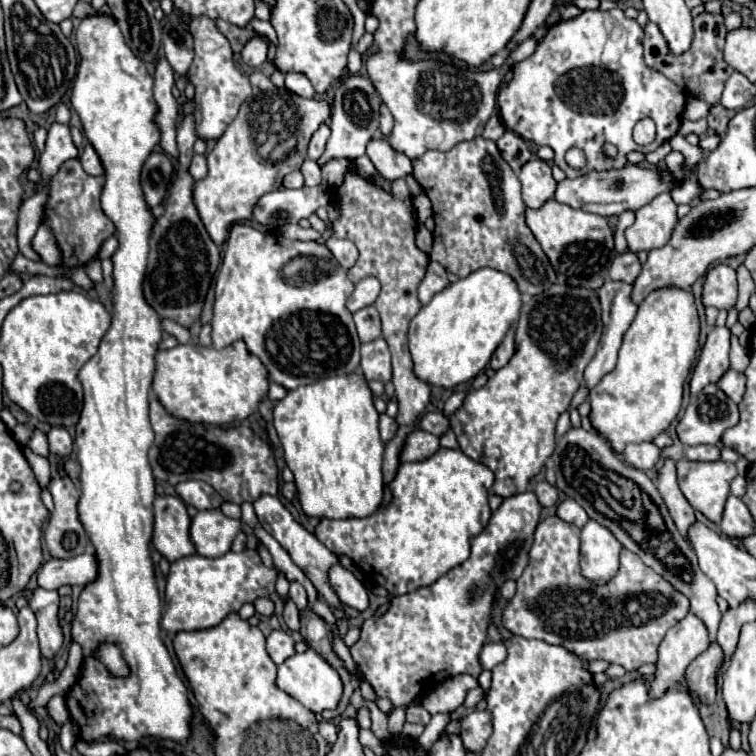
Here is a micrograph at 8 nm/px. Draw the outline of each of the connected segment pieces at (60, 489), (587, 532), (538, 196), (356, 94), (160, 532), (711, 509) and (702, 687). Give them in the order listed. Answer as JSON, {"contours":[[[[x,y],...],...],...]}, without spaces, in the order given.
{"contours":[[[[55,477],[49,491],[55,501],[55,509],[45,529],[45,543],[51,557],[69,559],[85,553],[87,533],[77,517],[77,485],[69,477]]],[[[589,521],[581,529],[581,571],[595,583],[607,583],[619,569],[619,551],[623,545],[615,535],[599,525]]],[[[537,157],[529,159],[521,167],[519,181],[523,185],[523,201],[527,207],[533,207],[533,209],[549,201],[557,187],[557,181],[551,175],[551,167]]],[[[347,75],[343,83],[333,93],[333,105],[331,105],[331,137],[327,141],[325,153],[317,159],[319,165],[325,165],[329,159],[345,157],[349,161],[365,155],[365,145],[373,137],[373,133],[379,127],[379,105],[381,97],[369,77],[365,75]]],[[[163,495],[155,499],[155,531],[153,547],[171,563],[195,555],[195,545],[189,537],[191,517],[185,503],[175,495]]],[[[687,459],[677,461],[677,479],[685,499],[695,511],[701,511],[709,521],[717,525],[721,523],[723,507],[731,491],[729,485],[735,477],[735,463],[695,463]]],[[[711,643],[701,655],[697,655],[685,671],[689,689],[703,701],[713,703],[717,695],[717,673],[723,665],[723,651],[719,643]]]]}

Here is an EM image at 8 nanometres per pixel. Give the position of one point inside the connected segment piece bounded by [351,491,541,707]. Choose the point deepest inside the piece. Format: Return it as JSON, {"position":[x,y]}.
{"position":[425,636]}

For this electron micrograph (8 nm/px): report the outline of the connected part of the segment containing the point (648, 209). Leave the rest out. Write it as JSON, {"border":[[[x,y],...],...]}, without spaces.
{"border":[[[661,193],[659,197],[655,197],[655,201],[643,205],[637,211],[635,223],[627,227],[625,239],[629,251],[639,253],[663,247],[669,241],[675,225],[677,205],[669,193]]]}

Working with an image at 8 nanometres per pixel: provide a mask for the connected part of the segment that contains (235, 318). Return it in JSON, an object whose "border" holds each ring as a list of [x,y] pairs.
{"border":[[[233,225],[229,239],[227,239],[227,249],[223,255],[223,263],[219,269],[219,277],[217,277],[217,287],[215,287],[215,307],[213,307],[213,347],[215,349],[223,349],[235,341],[245,341],[247,351],[255,357],[261,359],[261,363],[265,365],[269,379],[281,387],[285,387],[287,391],[293,391],[301,385],[309,385],[315,383],[319,379],[325,377],[335,377],[335,375],[347,375],[359,369],[359,337],[355,331],[355,323],[353,323],[353,315],[347,311],[345,307],[345,299],[353,293],[353,283],[347,279],[347,271],[335,261],[335,257],[331,255],[331,251],[325,245],[319,243],[309,243],[309,241],[291,241],[285,239],[283,235],[273,235],[273,233],[261,233],[251,225]]]}

